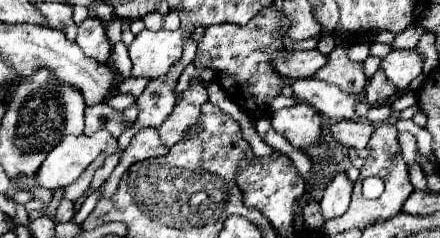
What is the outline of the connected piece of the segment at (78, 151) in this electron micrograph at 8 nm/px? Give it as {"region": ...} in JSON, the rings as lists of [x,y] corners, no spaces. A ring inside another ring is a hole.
{"region":[[[100,130],[100,132],[92,134],[92,136],[84,136],[84,134],[82,134],[82,136],[66,136],[64,142],[60,142],[60,144],[46,156],[46,160],[44,160],[42,166],[38,168],[36,176],[18,176],[16,182],[22,184],[22,186],[26,186],[26,188],[36,188],[36,186],[48,188],[48,190],[66,188],[68,184],[72,184],[72,182],[92,164],[92,160],[94,160],[100,152],[112,154],[112,152],[116,152],[116,150],[118,150],[116,140],[114,140],[108,132],[104,132],[104,130]]]}

